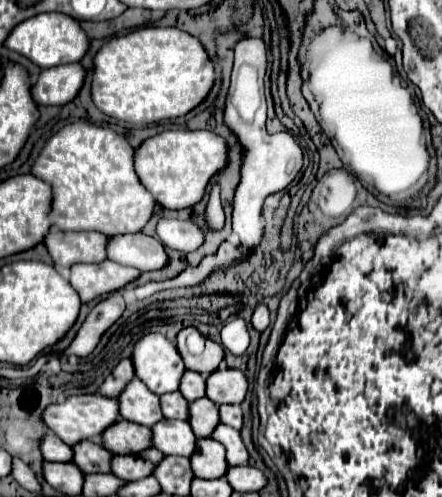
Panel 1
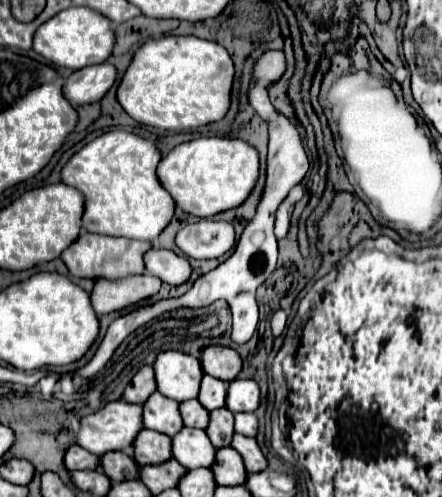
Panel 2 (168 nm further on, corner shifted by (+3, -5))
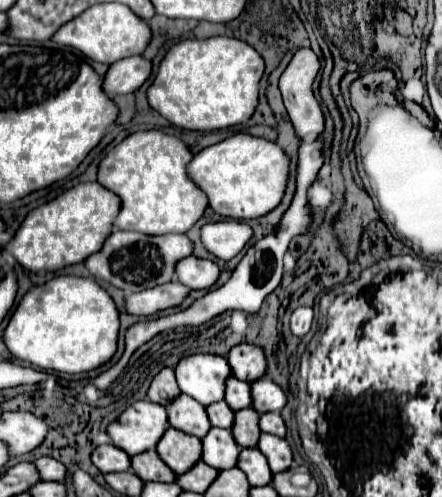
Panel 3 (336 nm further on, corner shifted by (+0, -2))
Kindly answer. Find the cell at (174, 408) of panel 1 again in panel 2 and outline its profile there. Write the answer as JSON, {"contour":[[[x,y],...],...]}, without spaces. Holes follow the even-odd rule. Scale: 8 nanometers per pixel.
{"contour":[[[197,400],[179,402],[179,412],[181,412],[185,426],[191,426],[191,428],[205,428],[207,426],[207,410],[203,410],[203,406],[199,406]]]}

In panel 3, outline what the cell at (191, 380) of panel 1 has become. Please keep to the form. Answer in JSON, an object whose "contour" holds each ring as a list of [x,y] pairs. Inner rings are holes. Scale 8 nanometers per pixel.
{"contour":[[[230,377],[230,383],[226,385],[226,403],[230,403],[230,407],[234,407],[234,411],[250,407],[250,403],[252,403],[250,383]]]}

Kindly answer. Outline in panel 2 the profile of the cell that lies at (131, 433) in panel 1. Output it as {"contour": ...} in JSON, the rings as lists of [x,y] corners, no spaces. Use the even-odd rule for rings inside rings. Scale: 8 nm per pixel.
{"contour":[[[141,430],[133,442],[133,460],[137,464],[161,464],[171,458],[171,438],[153,430]]]}

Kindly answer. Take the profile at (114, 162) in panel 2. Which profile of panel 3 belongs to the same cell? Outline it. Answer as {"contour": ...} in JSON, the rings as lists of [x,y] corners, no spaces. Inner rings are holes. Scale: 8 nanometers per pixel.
{"contour":[[[138,131],[110,151],[98,169],[98,183],[120,195],[122,211],[116,229],[142,231],[146,235],[186,233],[208,209],[208,195],[188,177],[192,151],[174,135],[162,131]]]}

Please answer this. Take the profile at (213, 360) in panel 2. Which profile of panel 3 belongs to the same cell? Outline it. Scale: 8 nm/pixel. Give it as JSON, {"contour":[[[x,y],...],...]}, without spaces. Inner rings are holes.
{"contour":[[[240,343],[232,347],[228,355],[228,363],[234,371],[234,377],[248,383],[254,383],[260,377],[264,377],[268,369],[264,349],[260,345],[248,345],[248,343]]]}

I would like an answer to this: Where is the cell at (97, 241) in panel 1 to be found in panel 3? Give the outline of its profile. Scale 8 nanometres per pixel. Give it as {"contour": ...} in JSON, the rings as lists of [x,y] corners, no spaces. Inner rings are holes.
{"contour":[[[114,231],[102,251],[90,255],[84,265],[88,271],[102,281],[112,283],[124,293],[138,293],[144,289],[152,289],[176,279],[176,263],[194,253],[194,243],[186,235],[144,235],[136,231]],[[166,259],[166,265],[164,265]]]}

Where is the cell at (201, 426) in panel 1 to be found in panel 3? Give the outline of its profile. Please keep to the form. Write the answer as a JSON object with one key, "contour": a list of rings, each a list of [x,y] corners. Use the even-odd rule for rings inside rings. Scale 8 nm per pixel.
{"contour":[[[252,407],[238,411],[238,427],[234,427],[232,435],[238,439],[240,447],[256,447],[260,439],[260,425],[258,425],[260,413],[256,413]]]}

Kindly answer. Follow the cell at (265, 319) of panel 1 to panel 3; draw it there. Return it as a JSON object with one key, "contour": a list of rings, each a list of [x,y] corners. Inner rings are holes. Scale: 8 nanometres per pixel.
{"contour":[[[298,307],[298,309],[292,313],[290,329],[292,329],[294,335],[304,337],[304,335],[312,329],[312,323],[314,323],[314,309],[312,309],[312,307]]]}

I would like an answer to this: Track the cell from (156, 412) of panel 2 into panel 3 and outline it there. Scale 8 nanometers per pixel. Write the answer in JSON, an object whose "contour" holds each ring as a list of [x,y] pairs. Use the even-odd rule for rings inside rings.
{"contour":[[[180,395],[174,401],[174,405],[170,403],[166,409],[170,411],[170,425],[180,431],[188,431],[190,435],[204,437],[212,429],[206,407],[196,399],[192,399],[190,395]]]}

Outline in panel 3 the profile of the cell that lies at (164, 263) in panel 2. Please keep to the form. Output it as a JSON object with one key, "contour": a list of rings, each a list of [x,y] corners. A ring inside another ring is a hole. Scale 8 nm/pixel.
{"contour":[[[186,257],[178,263],[178,281],[190,289],[210,289],[220,277],[220,267],[210,259]]]}

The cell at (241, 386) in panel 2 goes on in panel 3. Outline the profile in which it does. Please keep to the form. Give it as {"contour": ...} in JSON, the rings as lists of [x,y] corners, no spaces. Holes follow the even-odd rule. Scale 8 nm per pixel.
{"contour":[[[262,377],[252,383],[252,395],[254,395],[254,409],[258,413],[268,413],[268,411],[282,411],[284,405],[288,403],[286,393],[282,391],[280,385],[276,385],[272,379]]]}

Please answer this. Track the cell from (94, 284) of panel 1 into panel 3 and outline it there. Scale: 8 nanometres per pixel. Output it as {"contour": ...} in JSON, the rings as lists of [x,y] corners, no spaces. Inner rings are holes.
{"contour":[[[168,283],[162,287],[146,289],[140,293],[126,295],[126,307],[132,315],[156,315],[158,311],[166,311],[172,307],[182,305],[182,301],[190,295],[190,287],[184,287],[182,283]]]}

